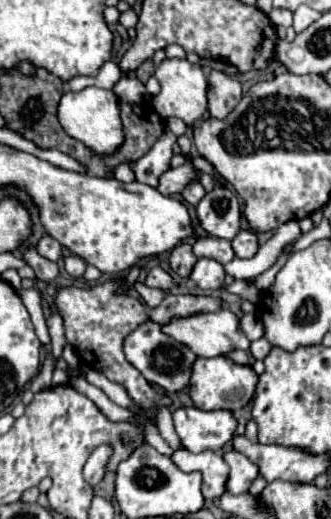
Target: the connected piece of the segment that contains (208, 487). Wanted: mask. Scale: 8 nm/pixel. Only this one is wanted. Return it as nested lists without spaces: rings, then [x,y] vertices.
[[[184,448],[174,450],[170,460],[182,470],[182,472],[200,472],[202,474],[202,494],[206,500],[212,500],[214,496],[224,494],[224,484],[228,476],[228,464],[222,460],[222,454],[204,450],[204,452],[188,452]]]

